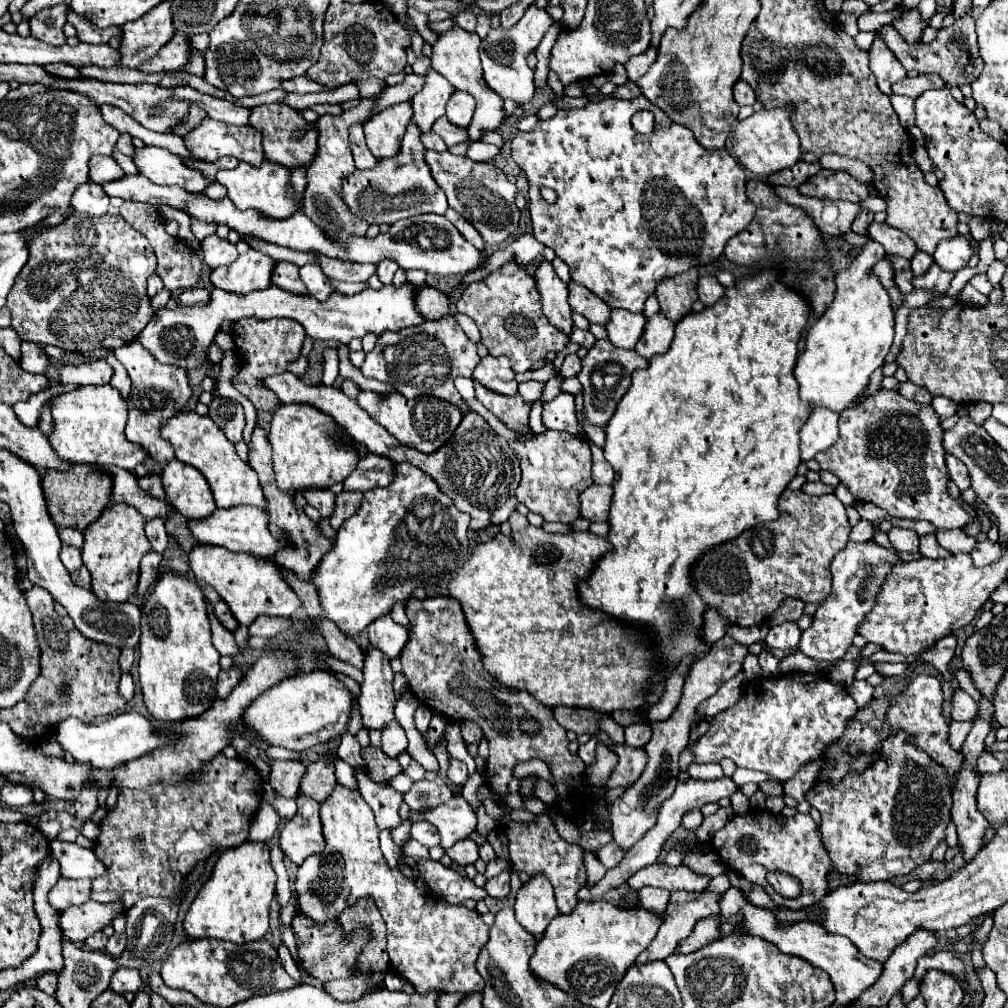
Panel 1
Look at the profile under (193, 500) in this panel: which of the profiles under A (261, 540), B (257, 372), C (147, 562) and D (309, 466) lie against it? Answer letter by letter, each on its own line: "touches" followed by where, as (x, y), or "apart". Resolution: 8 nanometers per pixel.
A: touches (204, 517)
B: apart
C: apart
D: apart

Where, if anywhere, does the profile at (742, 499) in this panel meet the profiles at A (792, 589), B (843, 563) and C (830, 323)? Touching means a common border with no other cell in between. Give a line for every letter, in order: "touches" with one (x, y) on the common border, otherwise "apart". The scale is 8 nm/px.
A: touches (727, 541)
B: apart
C: touches (798, 384)

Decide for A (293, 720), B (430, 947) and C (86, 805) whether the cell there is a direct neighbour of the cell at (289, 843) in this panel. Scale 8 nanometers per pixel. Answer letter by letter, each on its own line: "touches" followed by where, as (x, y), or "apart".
A: apart
B: touches (321, 830)
C: apart

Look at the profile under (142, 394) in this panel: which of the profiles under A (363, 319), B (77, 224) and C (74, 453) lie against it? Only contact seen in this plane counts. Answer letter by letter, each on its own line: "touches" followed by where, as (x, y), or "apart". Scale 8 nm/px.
A: touches (158, 361)
B: touches (125, 344)
C: touches (125, 434)

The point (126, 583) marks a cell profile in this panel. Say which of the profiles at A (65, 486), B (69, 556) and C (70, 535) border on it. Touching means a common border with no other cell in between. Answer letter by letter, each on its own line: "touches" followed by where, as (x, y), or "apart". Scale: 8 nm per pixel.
A: touches (98, 517)
B: touches (81, 557)
C: touches (83, 539)

